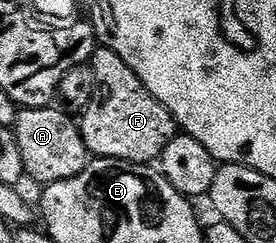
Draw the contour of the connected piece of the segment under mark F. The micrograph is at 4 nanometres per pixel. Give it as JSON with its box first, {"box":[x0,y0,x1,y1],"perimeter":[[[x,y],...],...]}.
{"box":[79,46,175,165],"perimeter":[[[98,46],[91,64],[96,88],[93,100],[79,119],[81,136],[90,156],[146,165],[160,160],[163,149],[175,134],[173,114],[145,88],[112,47]]]}

